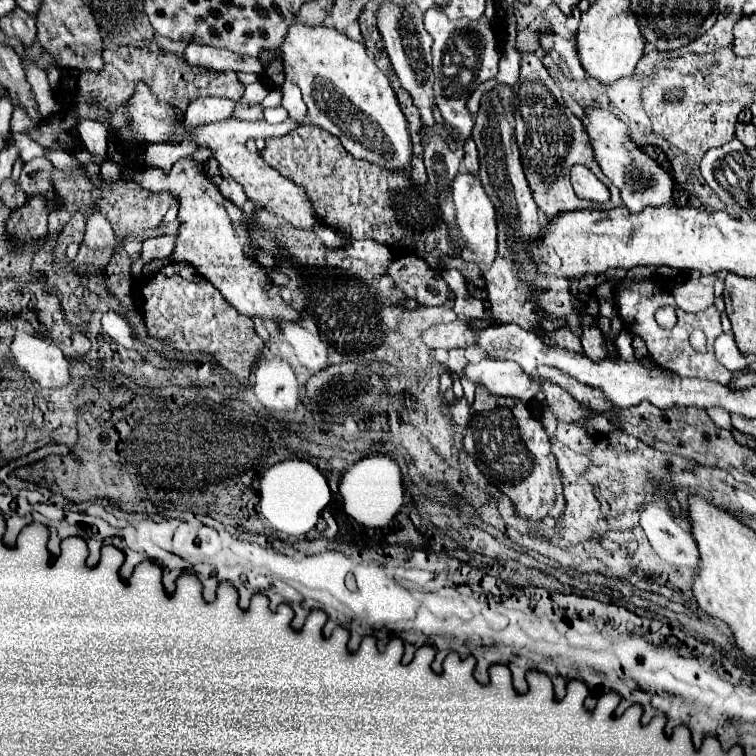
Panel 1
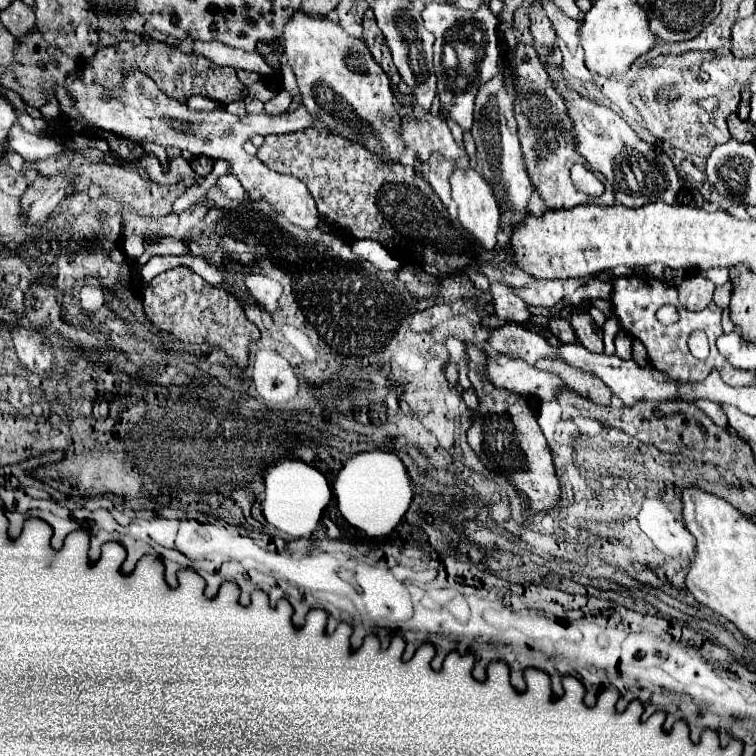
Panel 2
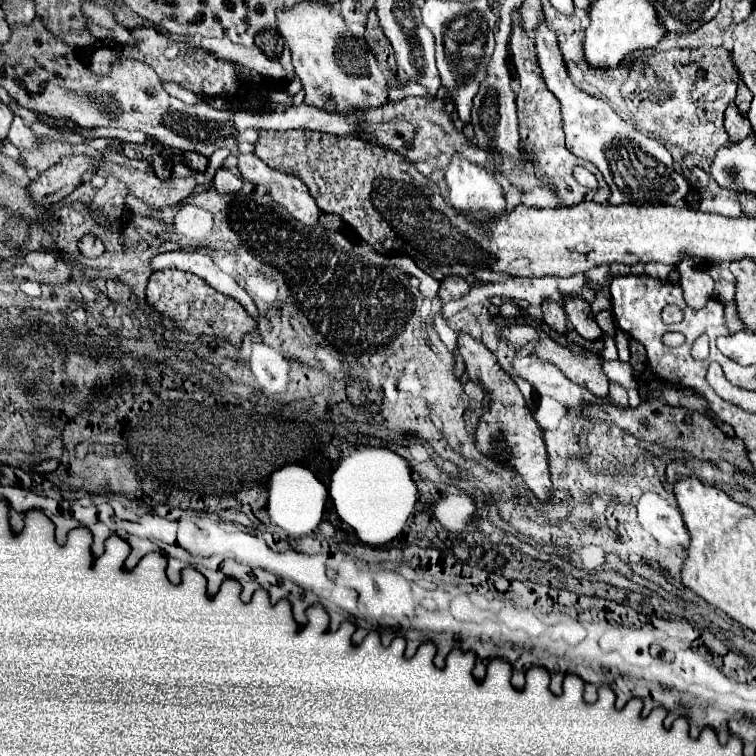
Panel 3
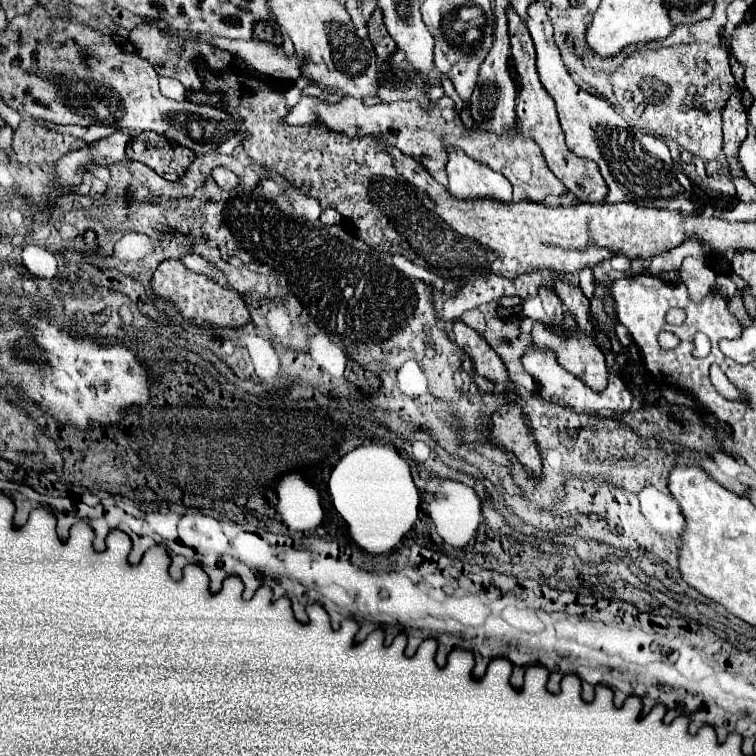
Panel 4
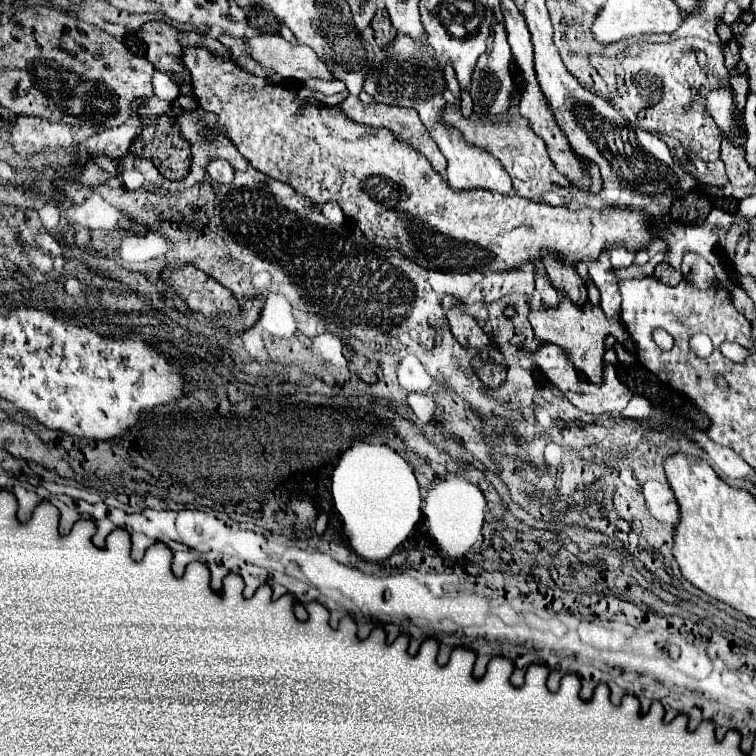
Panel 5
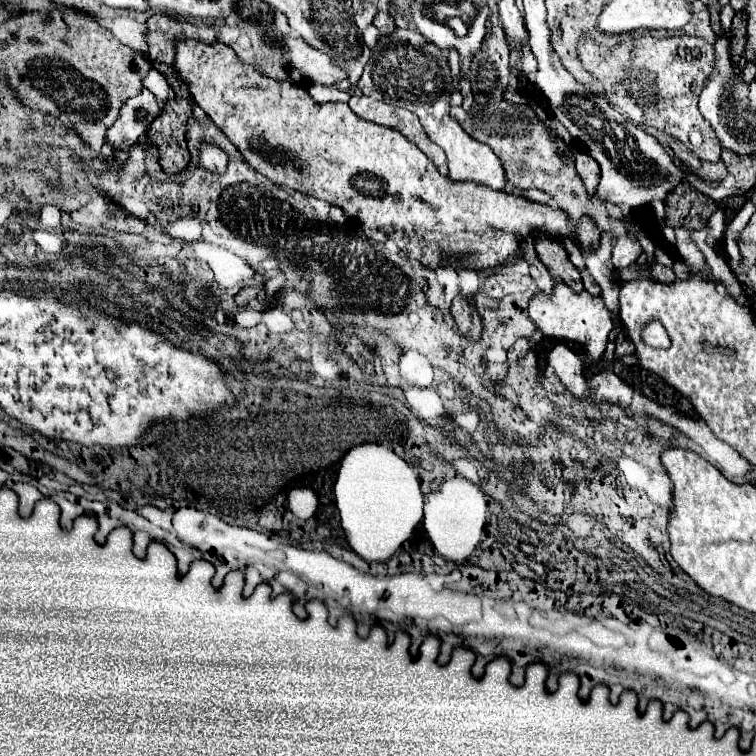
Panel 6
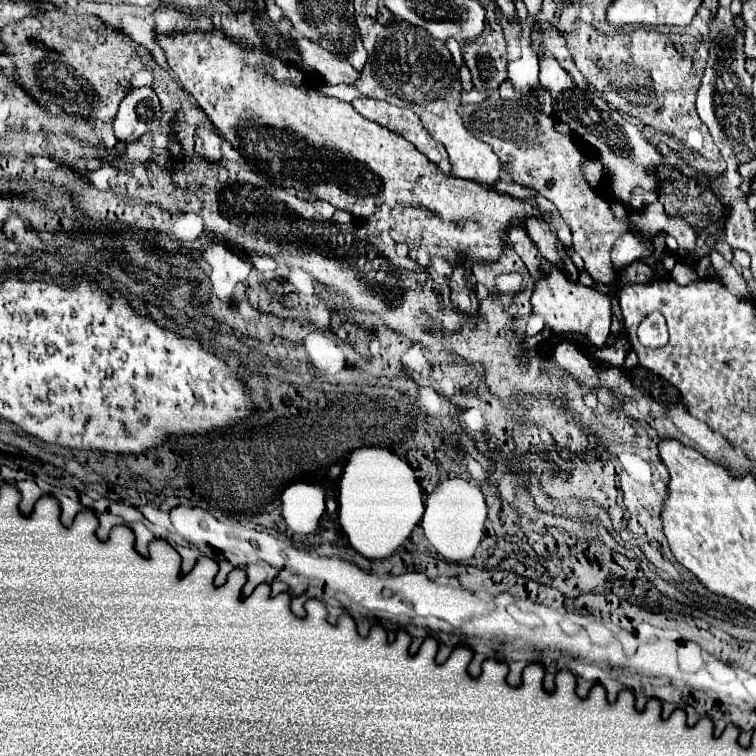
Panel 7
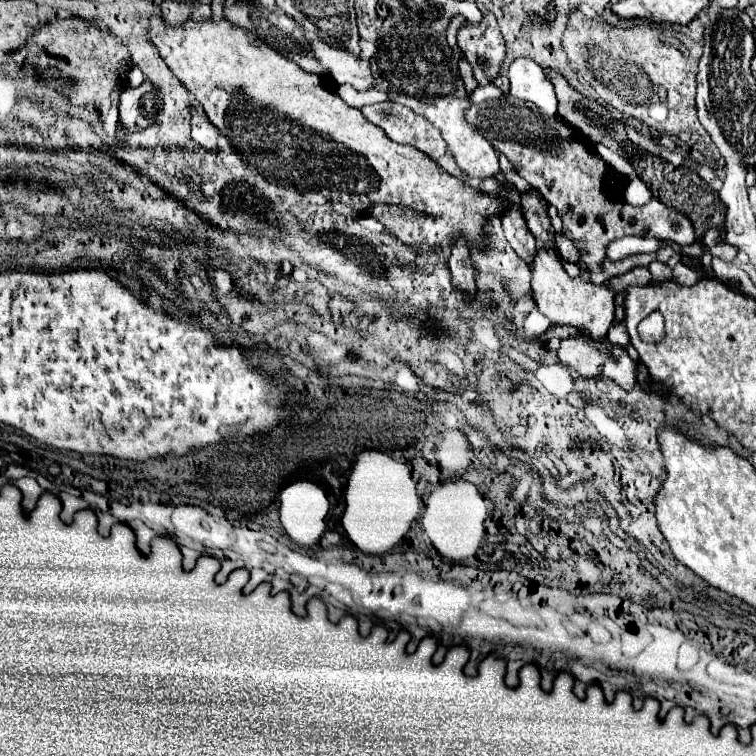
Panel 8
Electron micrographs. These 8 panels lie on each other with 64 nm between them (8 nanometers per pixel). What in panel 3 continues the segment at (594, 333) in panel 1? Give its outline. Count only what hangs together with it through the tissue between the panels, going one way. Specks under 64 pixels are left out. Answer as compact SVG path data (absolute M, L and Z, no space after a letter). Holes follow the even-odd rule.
M564 298L564 310L572 324L572 328L588 342L596 342L602 338L602 330L594 320L590 304L582 298Z

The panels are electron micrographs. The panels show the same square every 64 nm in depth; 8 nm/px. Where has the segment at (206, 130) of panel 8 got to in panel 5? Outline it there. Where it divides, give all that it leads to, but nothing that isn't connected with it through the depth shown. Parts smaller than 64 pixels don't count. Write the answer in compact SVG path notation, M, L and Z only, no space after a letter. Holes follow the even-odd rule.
M222 158L212 160L206 170L208 170L208 174L210 174L218 184L232 184L232 180L234 180L234 170L232 170L232 166L230 166L226 160L222 160Z

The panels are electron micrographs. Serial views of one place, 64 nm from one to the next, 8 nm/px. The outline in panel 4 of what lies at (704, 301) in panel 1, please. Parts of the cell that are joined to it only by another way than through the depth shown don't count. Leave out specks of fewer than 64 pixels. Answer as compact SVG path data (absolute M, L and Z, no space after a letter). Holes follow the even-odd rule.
M696 256L696 258L684 258L682 266L680 266L680 278L688 288L688 294L692 298L692 302L700 304L704 300L704 296L708 292L714 290L716 284L716 272L708 266L704 256Z

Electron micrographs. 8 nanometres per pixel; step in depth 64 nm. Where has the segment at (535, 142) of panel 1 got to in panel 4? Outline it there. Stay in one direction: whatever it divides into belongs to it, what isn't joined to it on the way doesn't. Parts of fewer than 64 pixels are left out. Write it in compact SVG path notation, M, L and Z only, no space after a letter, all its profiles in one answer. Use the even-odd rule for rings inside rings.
M508 8L508 28L510 28L510 48L512 48L512 58L520 76L520 94L518 94L518 104L516 104L516 114L520 122L520 132L522 136L534 140L540 144L544 160L548 168L554 172L554 176L566 186L574 202L602 202L604 196L608 194L606 182L594 162L586 162L584 158L578 158L572 154L564 142L564 132L558 122L558 112L552 96L546 92L546 88L540 84L538 72L536 72L536 56L534 56L534 42L530 38L530 32L524 24L524 20Z

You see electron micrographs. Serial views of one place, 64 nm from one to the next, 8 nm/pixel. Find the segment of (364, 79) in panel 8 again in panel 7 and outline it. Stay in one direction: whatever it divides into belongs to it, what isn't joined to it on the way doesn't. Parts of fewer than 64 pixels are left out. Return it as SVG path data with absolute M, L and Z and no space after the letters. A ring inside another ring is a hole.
M296 38L294 46L300 56L300 64L318 76L324 84L352 84L360 78L360 74L350 68L346 60L340 60L336 54L330 54L306 38Z

